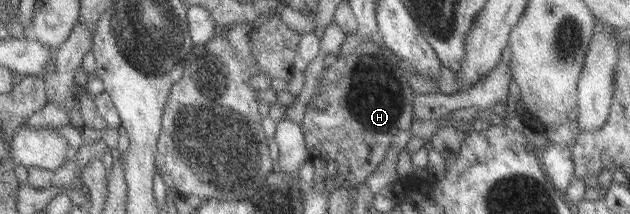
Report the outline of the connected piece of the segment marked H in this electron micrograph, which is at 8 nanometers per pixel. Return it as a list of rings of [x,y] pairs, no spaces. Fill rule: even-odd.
[[[369,39],[326,67],[321,76],[323,81],[319,83],[319,95],[309,101],[300,124],[306,140],[308,160],[314,162],[314,182],[311,185],[316,192],[328,192],[328,197],[338,188],[357,190],[383,162],[385,153],[392,146],[393,136],[397,136],[401,130],[410,130],[415,93],[407,82],[406,72],[397,65],[398,59],[387,47]]]

